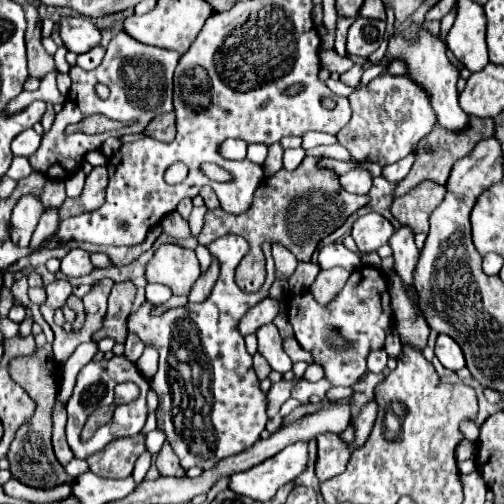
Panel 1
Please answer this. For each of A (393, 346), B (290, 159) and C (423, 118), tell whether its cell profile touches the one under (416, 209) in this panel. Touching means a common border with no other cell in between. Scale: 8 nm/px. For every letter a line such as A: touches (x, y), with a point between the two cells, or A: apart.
A: apart
B: apart
C: apart

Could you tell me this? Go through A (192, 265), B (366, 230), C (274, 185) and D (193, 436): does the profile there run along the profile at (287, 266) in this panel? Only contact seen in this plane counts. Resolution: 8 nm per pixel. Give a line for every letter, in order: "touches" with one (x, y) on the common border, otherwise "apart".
A: apart
B: apart
C: touches (288, 250)
D: touches (273, 261)

